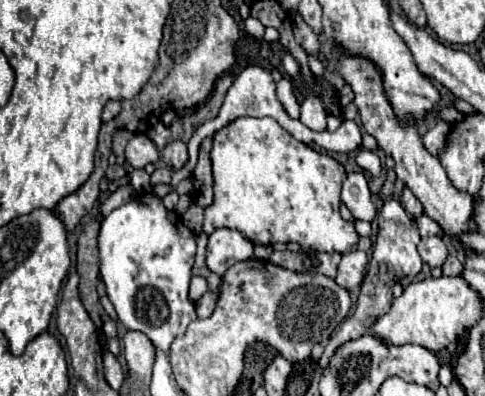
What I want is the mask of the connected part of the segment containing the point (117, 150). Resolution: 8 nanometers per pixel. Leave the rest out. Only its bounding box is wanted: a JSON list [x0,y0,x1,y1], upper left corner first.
[112,130,134,164]

